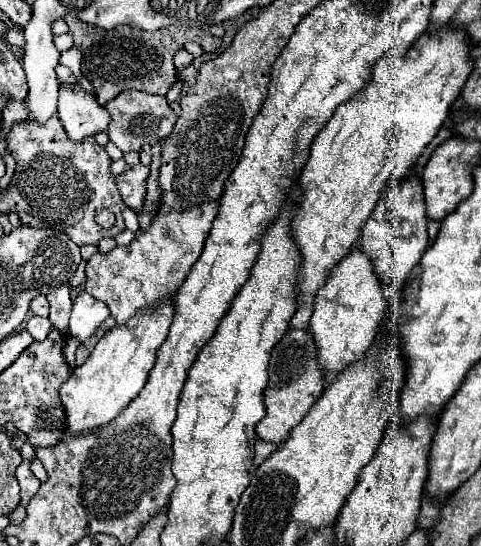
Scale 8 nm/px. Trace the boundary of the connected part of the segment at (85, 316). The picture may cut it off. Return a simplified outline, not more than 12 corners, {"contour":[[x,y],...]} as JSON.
{"contour":[[87,291],[71,311],[71,335],[89,339],[109,317],[109,307]]}

